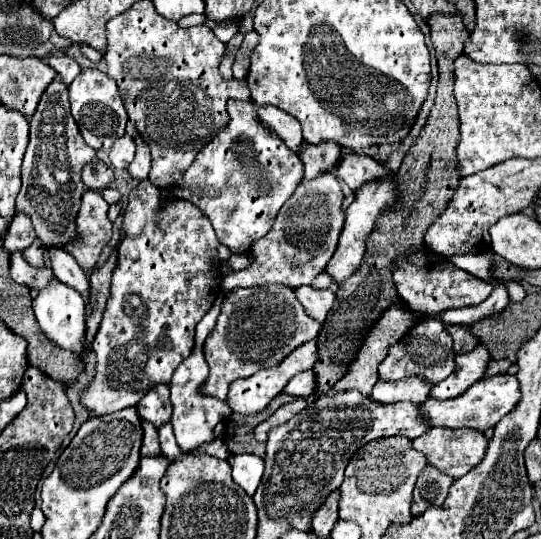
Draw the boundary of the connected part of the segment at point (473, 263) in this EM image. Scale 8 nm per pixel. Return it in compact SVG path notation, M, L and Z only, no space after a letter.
M464 254L464 256L450 256L448 258L454 266L478 276L478 278L484 278L488 282L492 282L490 278L490 266L492 266L492 258L490 254Z

